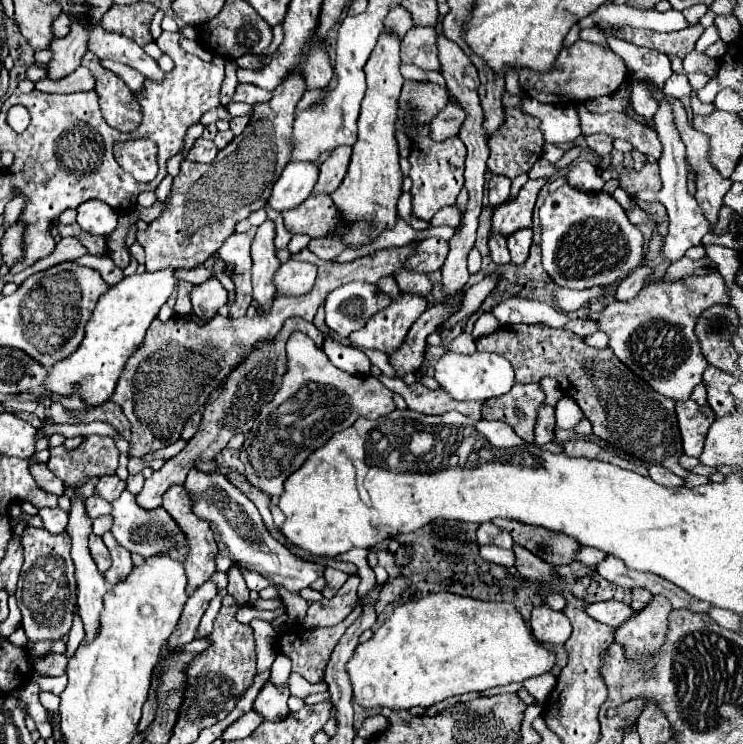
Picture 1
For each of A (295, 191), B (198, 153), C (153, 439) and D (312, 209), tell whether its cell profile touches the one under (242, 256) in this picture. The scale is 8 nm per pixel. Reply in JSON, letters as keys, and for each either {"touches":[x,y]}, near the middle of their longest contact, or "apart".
{"A":"apart","B":"apart","C":{"touches":[238,317]},"D":"apart"}

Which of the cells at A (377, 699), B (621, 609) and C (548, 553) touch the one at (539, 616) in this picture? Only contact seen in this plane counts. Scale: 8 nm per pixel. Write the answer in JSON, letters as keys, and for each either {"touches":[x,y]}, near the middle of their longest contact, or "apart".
{"A":{"touches":[535,636]},"B":"apart","C":"apart"}

